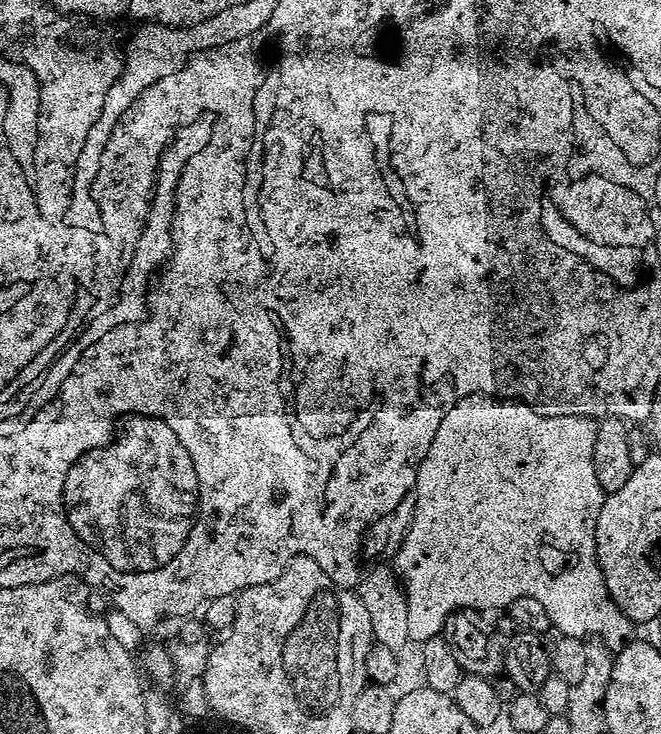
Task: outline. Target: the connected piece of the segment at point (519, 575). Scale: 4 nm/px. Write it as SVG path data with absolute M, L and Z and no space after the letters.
M467 396L448 411L446 418L442 418L442 426L438 426L438 434L434 434L434 442L430 442L430 450L426 450L426 458L422 458L420 463L414 489L416 504L411 505L412 521L408 523L408 530L395 549L394 567L404 586L409 609L409 641L423 642L439 637L449 616L457 610L504 610L510 602L514 602L514 598L535 598L542 602L546 614L550 614L552 628L558 630L560 636L573 636L579 640L595 638L609 650L619 650L633 639L634 625L610 598L600 563L596 561L596 527L606 495L602 486L598 486L598 474L594 474L596 426L597 421L585 416L544 416L541 412L535 412L529 404L521 404L519 400L501 400L494 396Z

